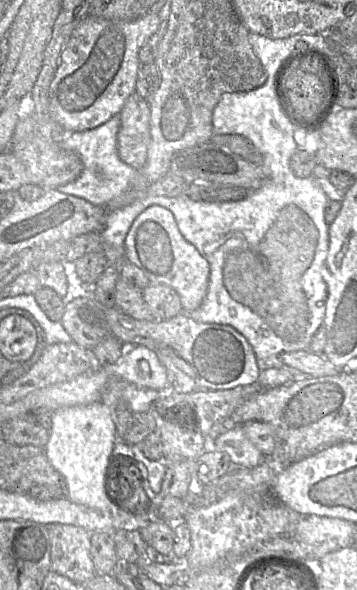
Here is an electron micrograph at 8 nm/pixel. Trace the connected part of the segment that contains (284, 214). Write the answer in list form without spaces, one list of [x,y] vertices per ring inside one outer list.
[[[249,32],[249,42],[267,72],[267,80],[253,91],[223,94],[213,112],[213,134],[241,135],[261,152],[266,181],[260,188],[249,191],[244,199],[232,202],[194,201],[186,196],[145,196],[110,211],[100,230],[104,243],[124,248],[126,236],[140,213],[153,205],[170,210],[183,237],[196,247],[210,265],[208,289],[202,304],[196,310],[184,313],[199,323],[229,325],[236,329],[248,340],[261,369],[265,360],[272,355],[308,350],[312,337],[324,321],[328,298],[321,270],[329,249],[329,224],[324,217],[329,198],[314,177],[296,177],[290,168],[290,159],[298,149],[294,140],[296,126],[283,110],[276,89],[276,72],[298,41],[330,54],[326,34],[296,34],[271,39]]]

